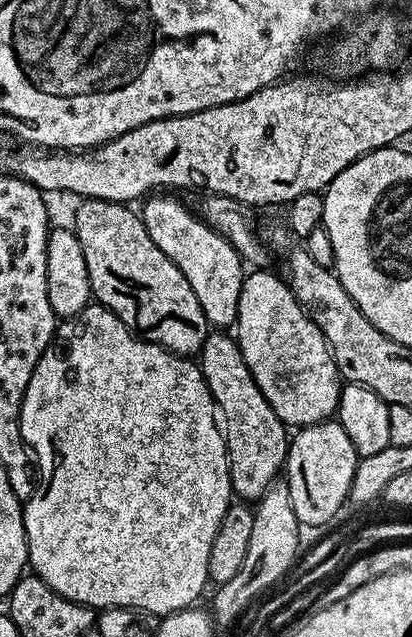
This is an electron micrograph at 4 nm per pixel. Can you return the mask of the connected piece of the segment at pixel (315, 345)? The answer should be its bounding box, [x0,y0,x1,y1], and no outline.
[235,272,343,427]

